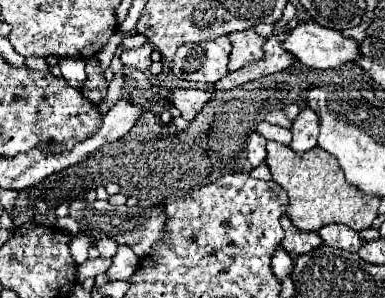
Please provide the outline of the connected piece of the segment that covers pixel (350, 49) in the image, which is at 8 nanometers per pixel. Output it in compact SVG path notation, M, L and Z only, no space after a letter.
M316 22L298 24L284 40L284 48L310 68L338 68L360 60L360 42Z

